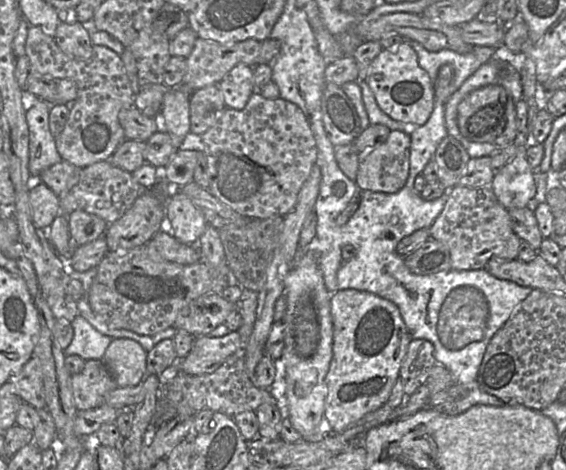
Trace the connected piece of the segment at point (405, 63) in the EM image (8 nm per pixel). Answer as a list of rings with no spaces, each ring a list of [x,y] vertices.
[[[406,40],[395,47],[383,48],[372,61],[365,81],[371,88],[380,109],[392,119],[420,126],[430,117],[435,100],[434,84],[427,71],[419,65],[416,52]]]

